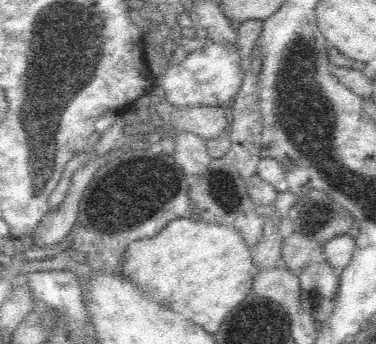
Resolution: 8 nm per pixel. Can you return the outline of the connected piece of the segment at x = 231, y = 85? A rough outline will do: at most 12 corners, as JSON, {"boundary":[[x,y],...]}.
{"boundary":[[210,41],[156,77],[174,109],[230,107],[238,47]]}

